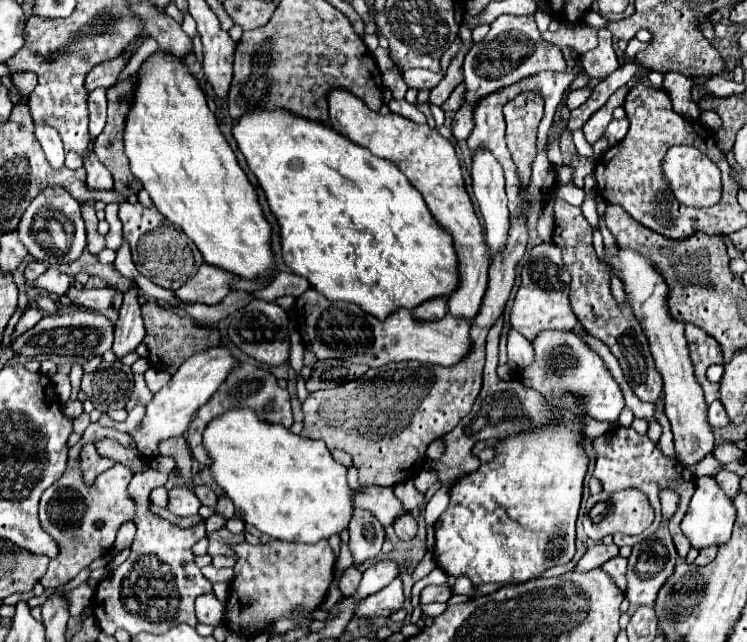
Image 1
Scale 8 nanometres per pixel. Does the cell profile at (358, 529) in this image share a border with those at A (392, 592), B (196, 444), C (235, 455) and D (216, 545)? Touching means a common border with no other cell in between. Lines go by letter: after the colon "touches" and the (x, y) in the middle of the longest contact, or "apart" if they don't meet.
A: apart
B: apart
C: touches (351, 518)
D: apart

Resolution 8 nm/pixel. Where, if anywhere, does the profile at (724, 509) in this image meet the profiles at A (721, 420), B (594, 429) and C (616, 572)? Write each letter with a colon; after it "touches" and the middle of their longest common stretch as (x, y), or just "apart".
A: apart
B: apart
C: apart

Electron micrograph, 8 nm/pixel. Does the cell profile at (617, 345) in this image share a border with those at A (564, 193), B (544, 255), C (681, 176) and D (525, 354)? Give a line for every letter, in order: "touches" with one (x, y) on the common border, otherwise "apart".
A: touches (568, 202)
B: touches (570, 280)
C: apart
D: apart

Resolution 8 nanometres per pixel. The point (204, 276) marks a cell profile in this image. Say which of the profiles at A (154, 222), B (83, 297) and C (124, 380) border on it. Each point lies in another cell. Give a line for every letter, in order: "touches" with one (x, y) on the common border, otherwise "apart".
A: touches (189, 277)
B: apart
C: apart

